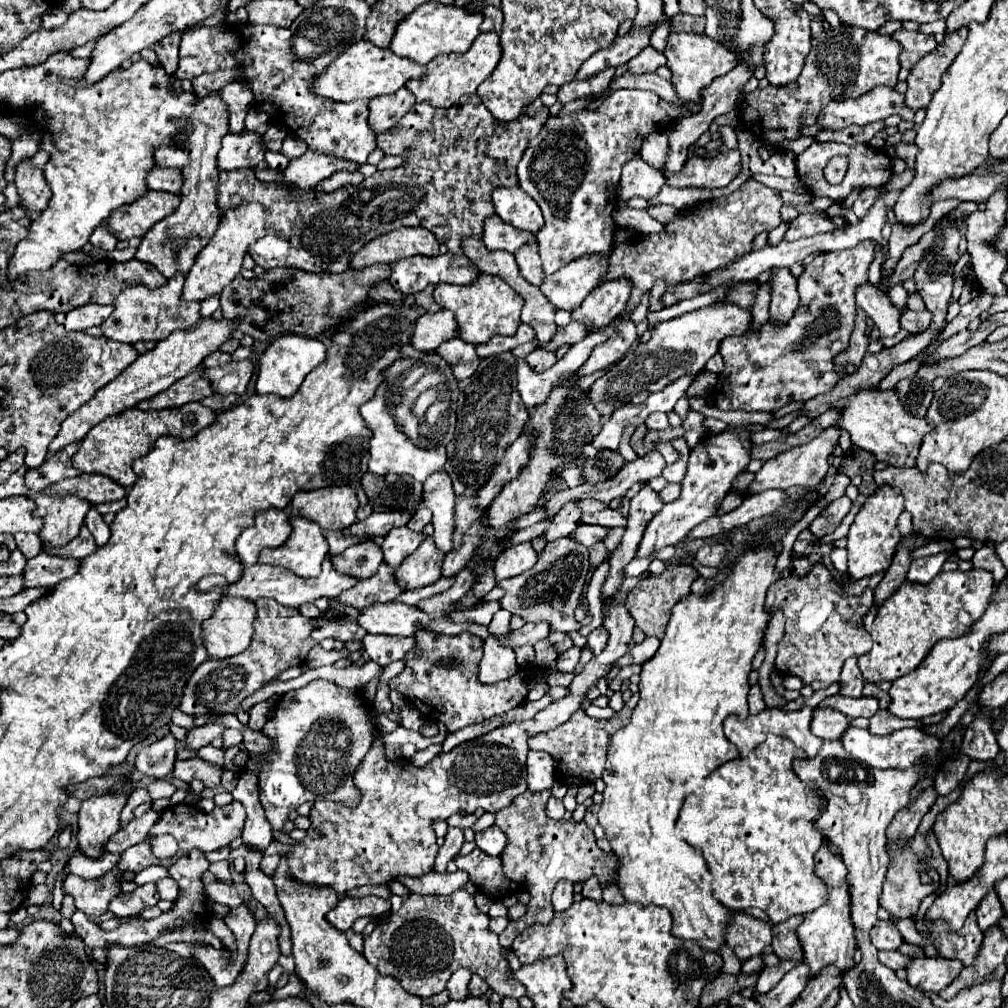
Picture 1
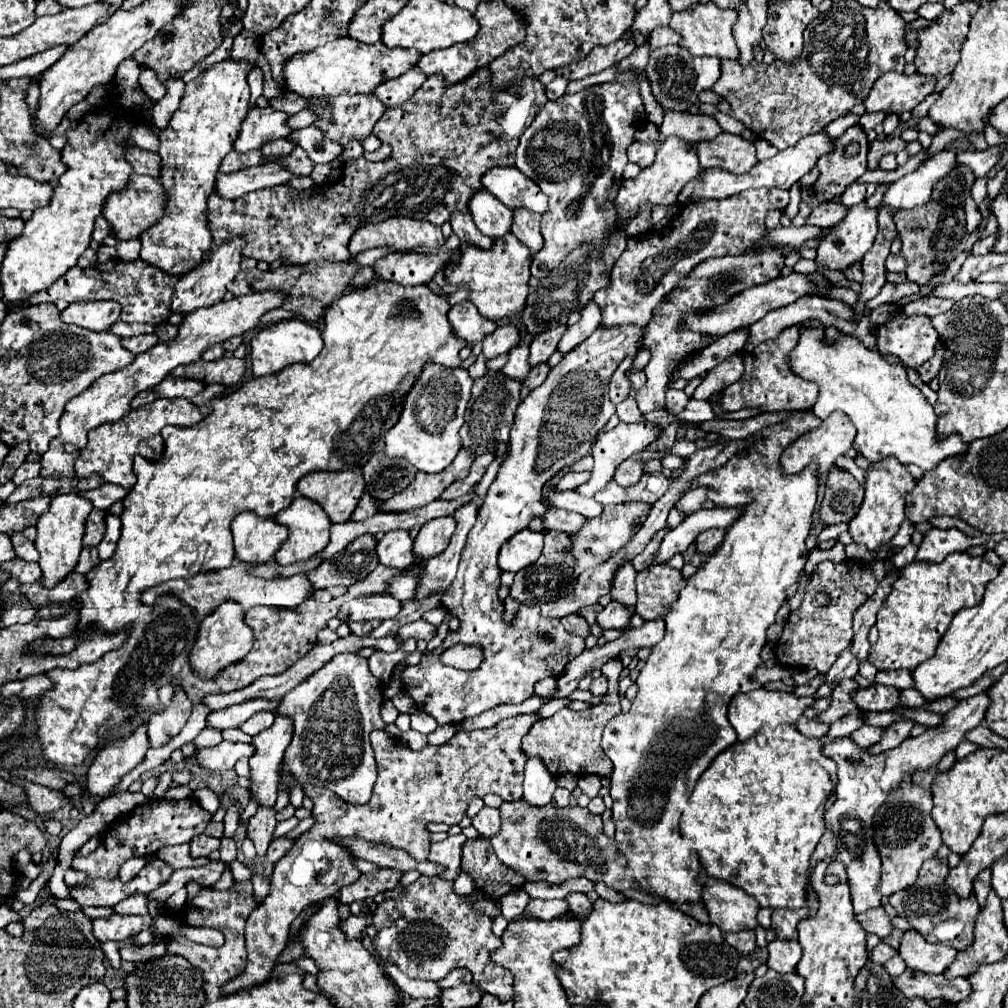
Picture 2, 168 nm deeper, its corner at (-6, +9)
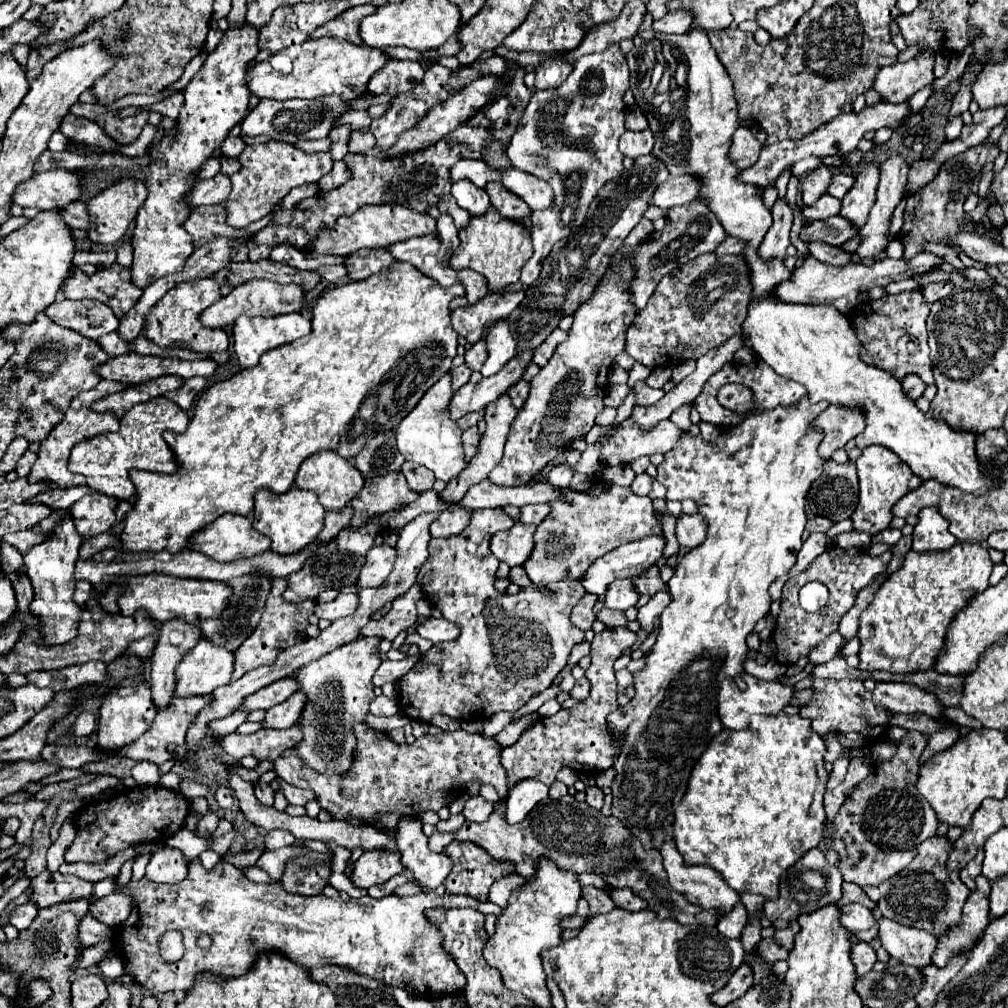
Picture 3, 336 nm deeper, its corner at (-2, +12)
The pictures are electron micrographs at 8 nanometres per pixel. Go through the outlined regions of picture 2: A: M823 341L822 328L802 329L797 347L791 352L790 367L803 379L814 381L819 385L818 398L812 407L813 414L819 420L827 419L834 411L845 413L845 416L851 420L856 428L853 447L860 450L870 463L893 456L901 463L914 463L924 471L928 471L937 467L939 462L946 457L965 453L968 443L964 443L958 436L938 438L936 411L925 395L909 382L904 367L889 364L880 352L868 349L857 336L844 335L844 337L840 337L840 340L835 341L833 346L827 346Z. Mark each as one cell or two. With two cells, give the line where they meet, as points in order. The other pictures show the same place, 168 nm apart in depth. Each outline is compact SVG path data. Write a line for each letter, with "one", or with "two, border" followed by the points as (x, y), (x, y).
A: one

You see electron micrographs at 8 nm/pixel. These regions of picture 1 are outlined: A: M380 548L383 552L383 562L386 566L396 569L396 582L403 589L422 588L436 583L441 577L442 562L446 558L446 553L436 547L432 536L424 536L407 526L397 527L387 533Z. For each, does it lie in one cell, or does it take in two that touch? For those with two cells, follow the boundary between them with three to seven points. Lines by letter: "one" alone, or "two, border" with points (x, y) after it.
A: two, border (426, 536), (398, 566), (398, 569)

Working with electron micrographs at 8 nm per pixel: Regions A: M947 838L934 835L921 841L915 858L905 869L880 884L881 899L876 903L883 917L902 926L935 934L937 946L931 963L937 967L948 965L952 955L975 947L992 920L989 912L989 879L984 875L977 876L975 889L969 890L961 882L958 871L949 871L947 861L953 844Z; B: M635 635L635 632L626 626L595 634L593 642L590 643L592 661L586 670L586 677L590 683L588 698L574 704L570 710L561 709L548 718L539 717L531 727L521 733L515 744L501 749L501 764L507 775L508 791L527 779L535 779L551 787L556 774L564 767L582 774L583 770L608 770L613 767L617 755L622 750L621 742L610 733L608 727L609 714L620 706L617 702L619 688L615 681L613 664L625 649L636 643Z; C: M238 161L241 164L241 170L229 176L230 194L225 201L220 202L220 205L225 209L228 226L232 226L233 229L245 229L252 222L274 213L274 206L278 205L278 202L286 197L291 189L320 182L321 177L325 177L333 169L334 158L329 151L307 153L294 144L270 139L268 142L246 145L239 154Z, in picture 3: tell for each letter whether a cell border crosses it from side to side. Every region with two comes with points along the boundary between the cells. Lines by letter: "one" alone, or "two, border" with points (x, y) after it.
A: two, border (972, 890), (962, 905), (960, 920), (936, 937)
B: one
C: one

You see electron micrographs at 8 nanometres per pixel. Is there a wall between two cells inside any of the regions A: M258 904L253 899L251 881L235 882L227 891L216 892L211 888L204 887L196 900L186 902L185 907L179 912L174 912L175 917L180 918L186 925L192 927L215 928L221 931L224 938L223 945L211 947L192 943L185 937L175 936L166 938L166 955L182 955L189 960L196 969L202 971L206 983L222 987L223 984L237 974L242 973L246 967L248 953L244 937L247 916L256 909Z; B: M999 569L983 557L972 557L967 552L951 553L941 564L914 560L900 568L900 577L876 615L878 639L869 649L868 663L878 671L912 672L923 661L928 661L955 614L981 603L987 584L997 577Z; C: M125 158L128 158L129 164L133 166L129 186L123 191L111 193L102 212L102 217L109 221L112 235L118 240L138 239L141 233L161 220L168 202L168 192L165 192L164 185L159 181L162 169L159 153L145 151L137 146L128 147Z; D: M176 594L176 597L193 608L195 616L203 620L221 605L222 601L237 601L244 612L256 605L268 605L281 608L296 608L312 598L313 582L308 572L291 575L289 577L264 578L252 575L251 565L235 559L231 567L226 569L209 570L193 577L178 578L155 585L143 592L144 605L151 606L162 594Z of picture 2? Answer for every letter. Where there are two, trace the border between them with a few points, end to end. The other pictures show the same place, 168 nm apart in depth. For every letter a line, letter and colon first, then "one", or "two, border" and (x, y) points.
A: one
B: one
C: two, border (133, 172), (146, 175), (158, 179)
D: one

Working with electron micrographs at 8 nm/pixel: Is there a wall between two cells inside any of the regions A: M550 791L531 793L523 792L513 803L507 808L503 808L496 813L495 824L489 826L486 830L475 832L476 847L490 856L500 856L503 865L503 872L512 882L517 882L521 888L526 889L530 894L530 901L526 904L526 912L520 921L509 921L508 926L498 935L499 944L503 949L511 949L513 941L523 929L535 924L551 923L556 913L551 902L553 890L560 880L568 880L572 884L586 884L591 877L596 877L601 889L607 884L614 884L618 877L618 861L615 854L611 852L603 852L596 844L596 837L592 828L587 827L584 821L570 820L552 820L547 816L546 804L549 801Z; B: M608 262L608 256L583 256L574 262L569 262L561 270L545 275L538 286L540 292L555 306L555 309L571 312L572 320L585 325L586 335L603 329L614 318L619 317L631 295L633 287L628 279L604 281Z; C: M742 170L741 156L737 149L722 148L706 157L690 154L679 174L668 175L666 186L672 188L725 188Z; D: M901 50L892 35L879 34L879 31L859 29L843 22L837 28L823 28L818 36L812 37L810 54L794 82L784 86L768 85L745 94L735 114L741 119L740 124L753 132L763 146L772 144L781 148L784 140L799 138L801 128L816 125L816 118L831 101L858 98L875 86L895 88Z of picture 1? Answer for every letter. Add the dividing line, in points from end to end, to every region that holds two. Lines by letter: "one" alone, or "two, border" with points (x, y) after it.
A: two, border (493, 825), (496, 825), (506, 838), (506, 843), (500, 855)
B: two, border (604, 281), (600, 282), (571, 312)
C: one
D: one

